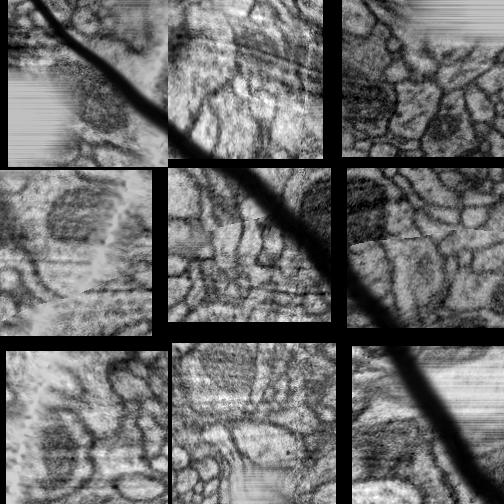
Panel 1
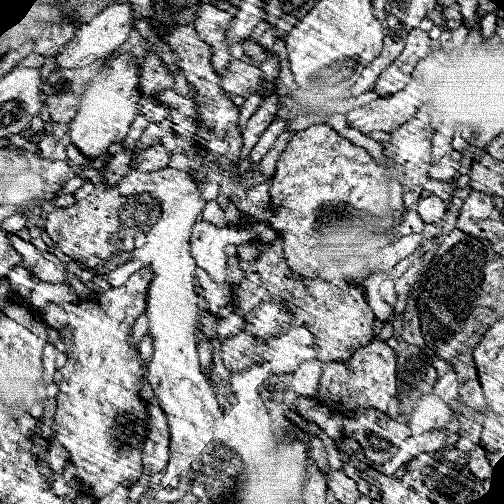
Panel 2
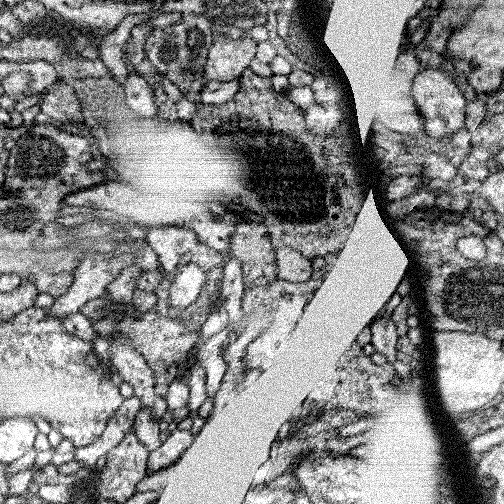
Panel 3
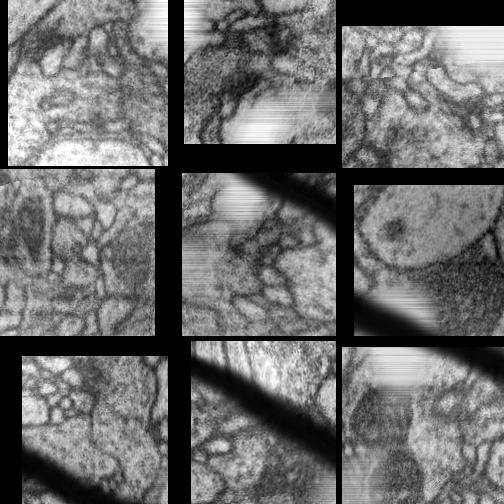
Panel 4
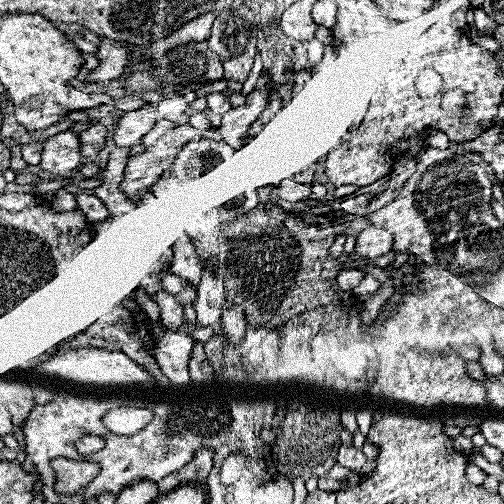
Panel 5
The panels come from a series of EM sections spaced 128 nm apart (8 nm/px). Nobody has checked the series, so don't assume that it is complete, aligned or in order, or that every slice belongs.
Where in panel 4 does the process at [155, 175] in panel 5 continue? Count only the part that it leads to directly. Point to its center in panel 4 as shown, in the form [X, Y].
[301, 469]

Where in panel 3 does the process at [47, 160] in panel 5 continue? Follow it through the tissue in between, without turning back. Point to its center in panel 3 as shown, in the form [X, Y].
[439, 101]

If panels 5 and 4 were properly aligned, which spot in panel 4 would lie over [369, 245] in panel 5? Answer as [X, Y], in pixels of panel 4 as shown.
[501, 452]

